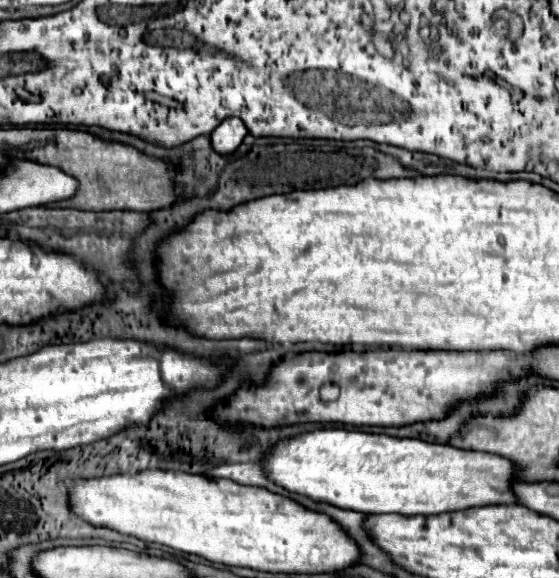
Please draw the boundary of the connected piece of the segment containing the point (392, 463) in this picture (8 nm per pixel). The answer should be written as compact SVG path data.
M342 428L314 430L280 442L276 448L272 448L262 464L268 476L290 492L366 514L442 514L494 504L516 504L518 500L512 494L512 484L516 482L514 462L496 454L458 450L450 444L430 444L418 438L392 438L386 434L368 434L360 430L350 432Z

